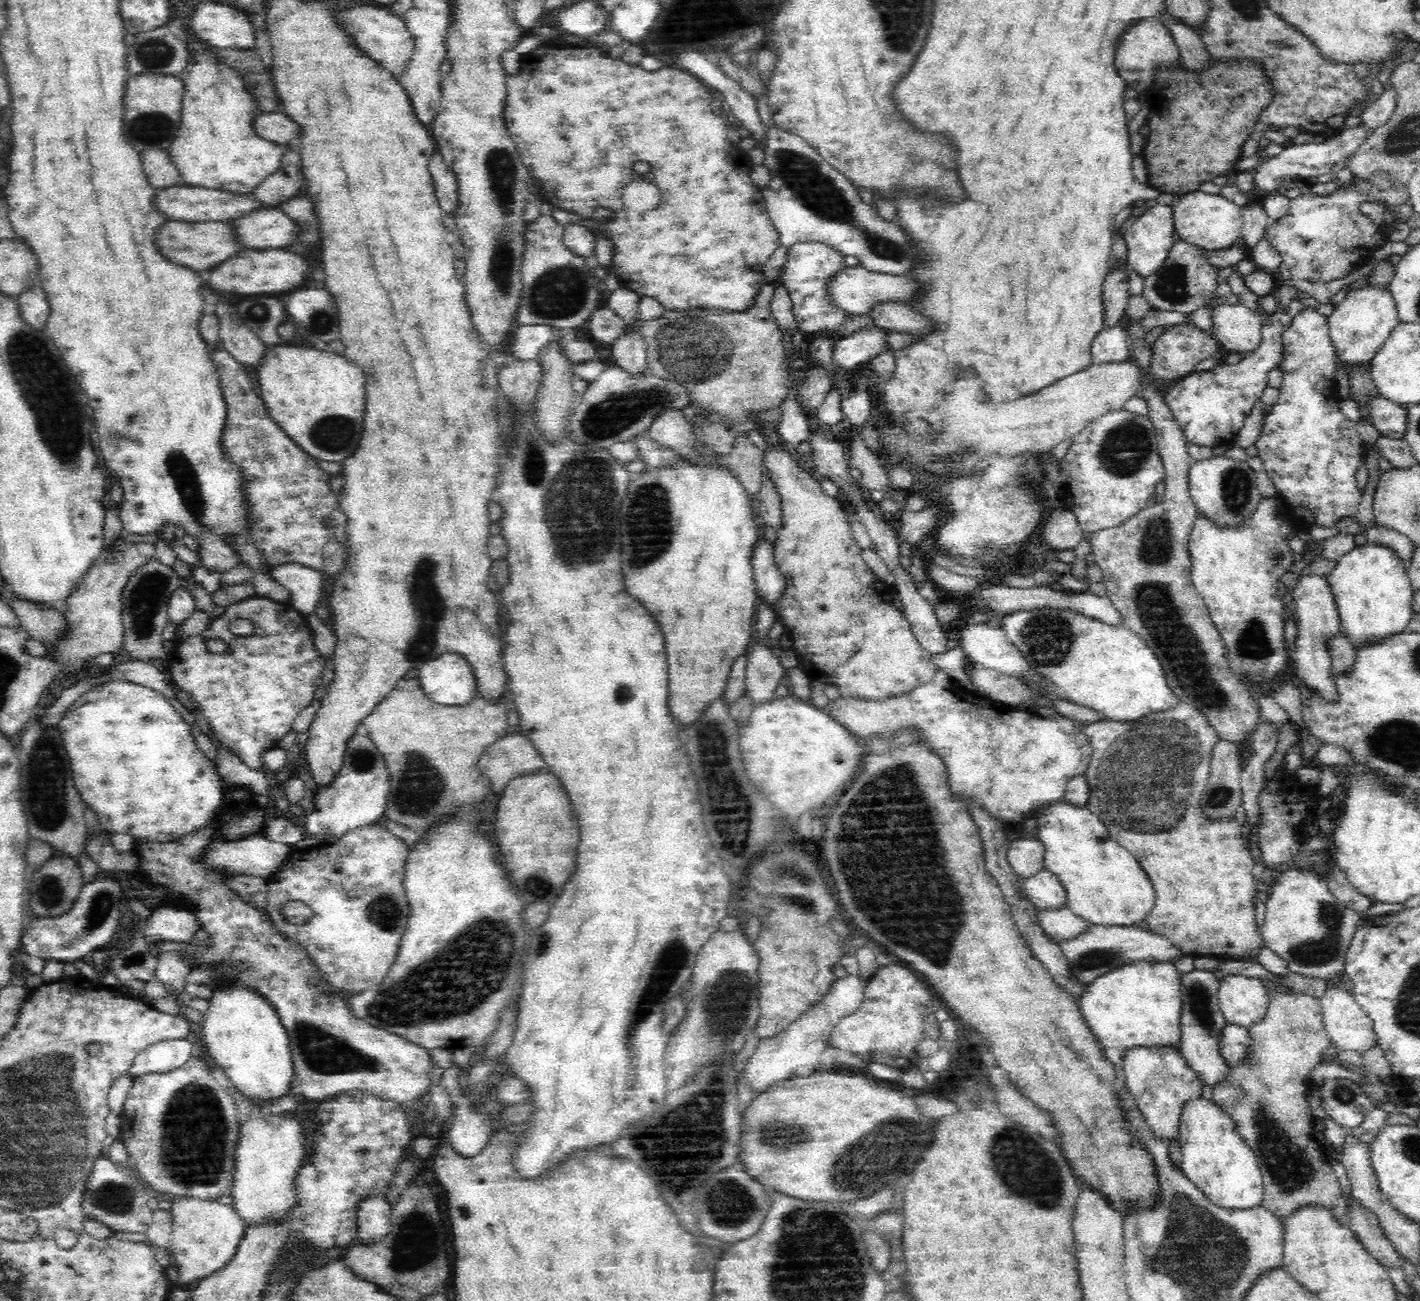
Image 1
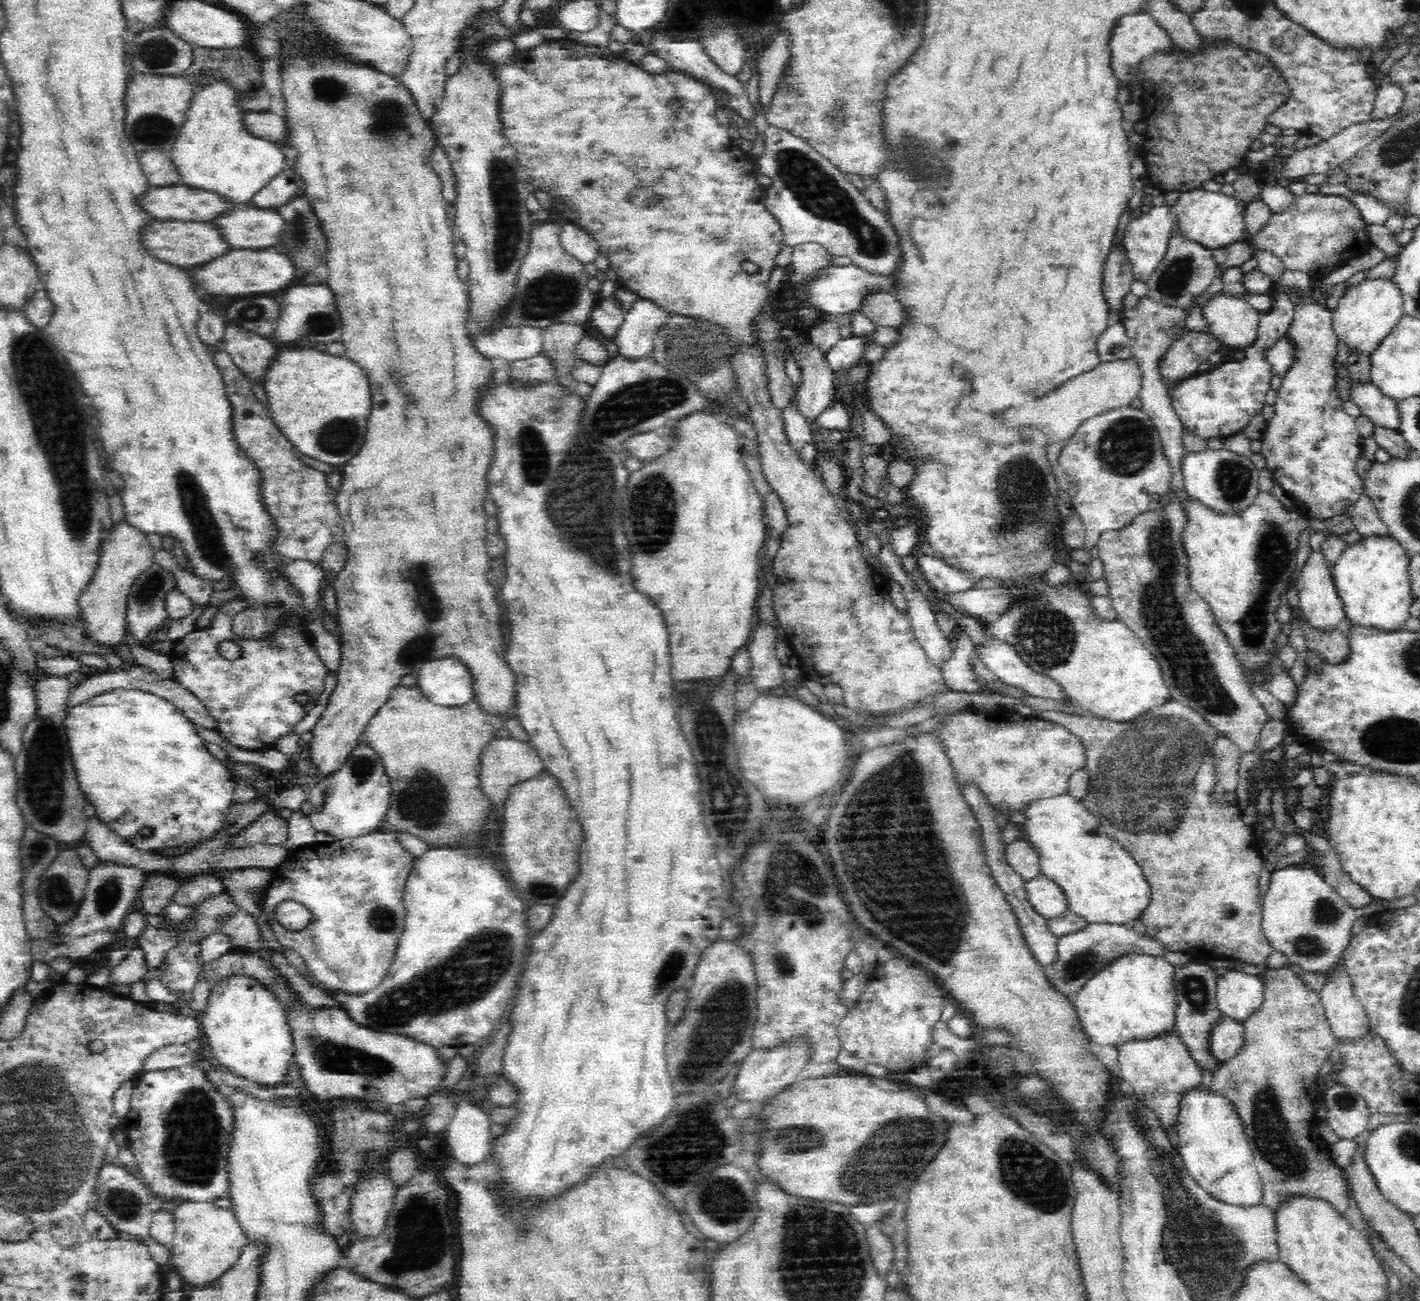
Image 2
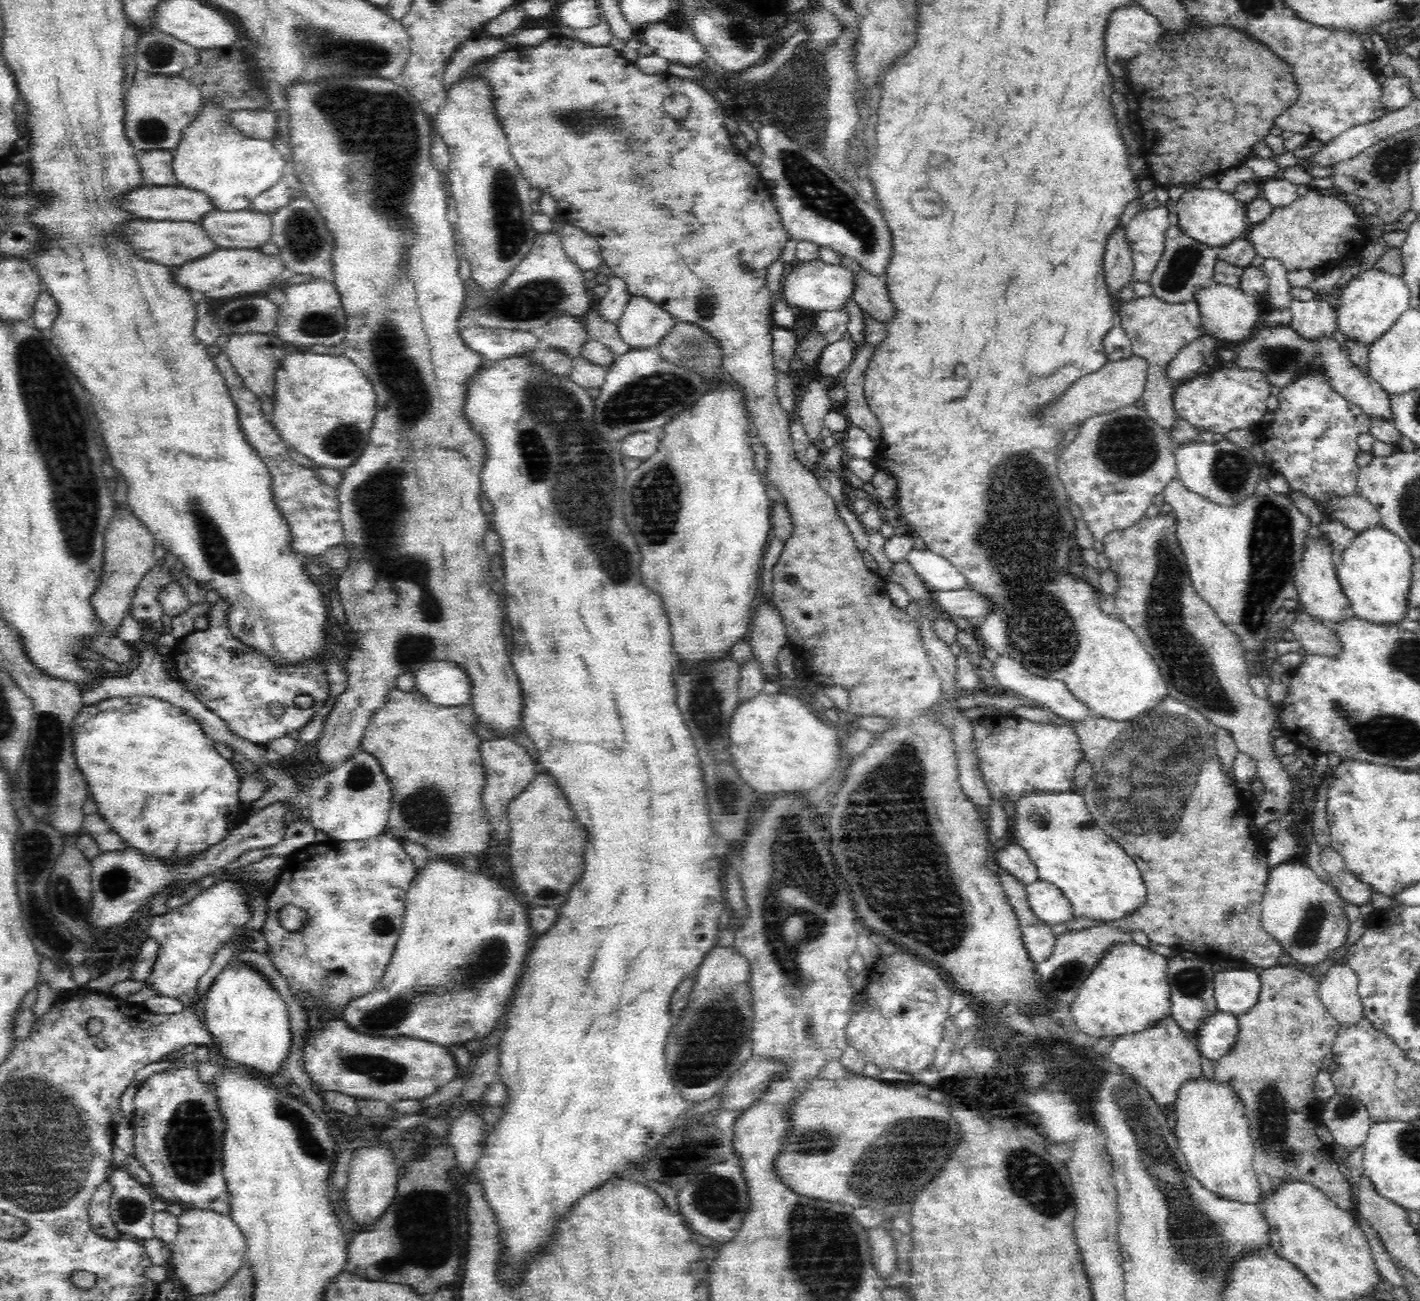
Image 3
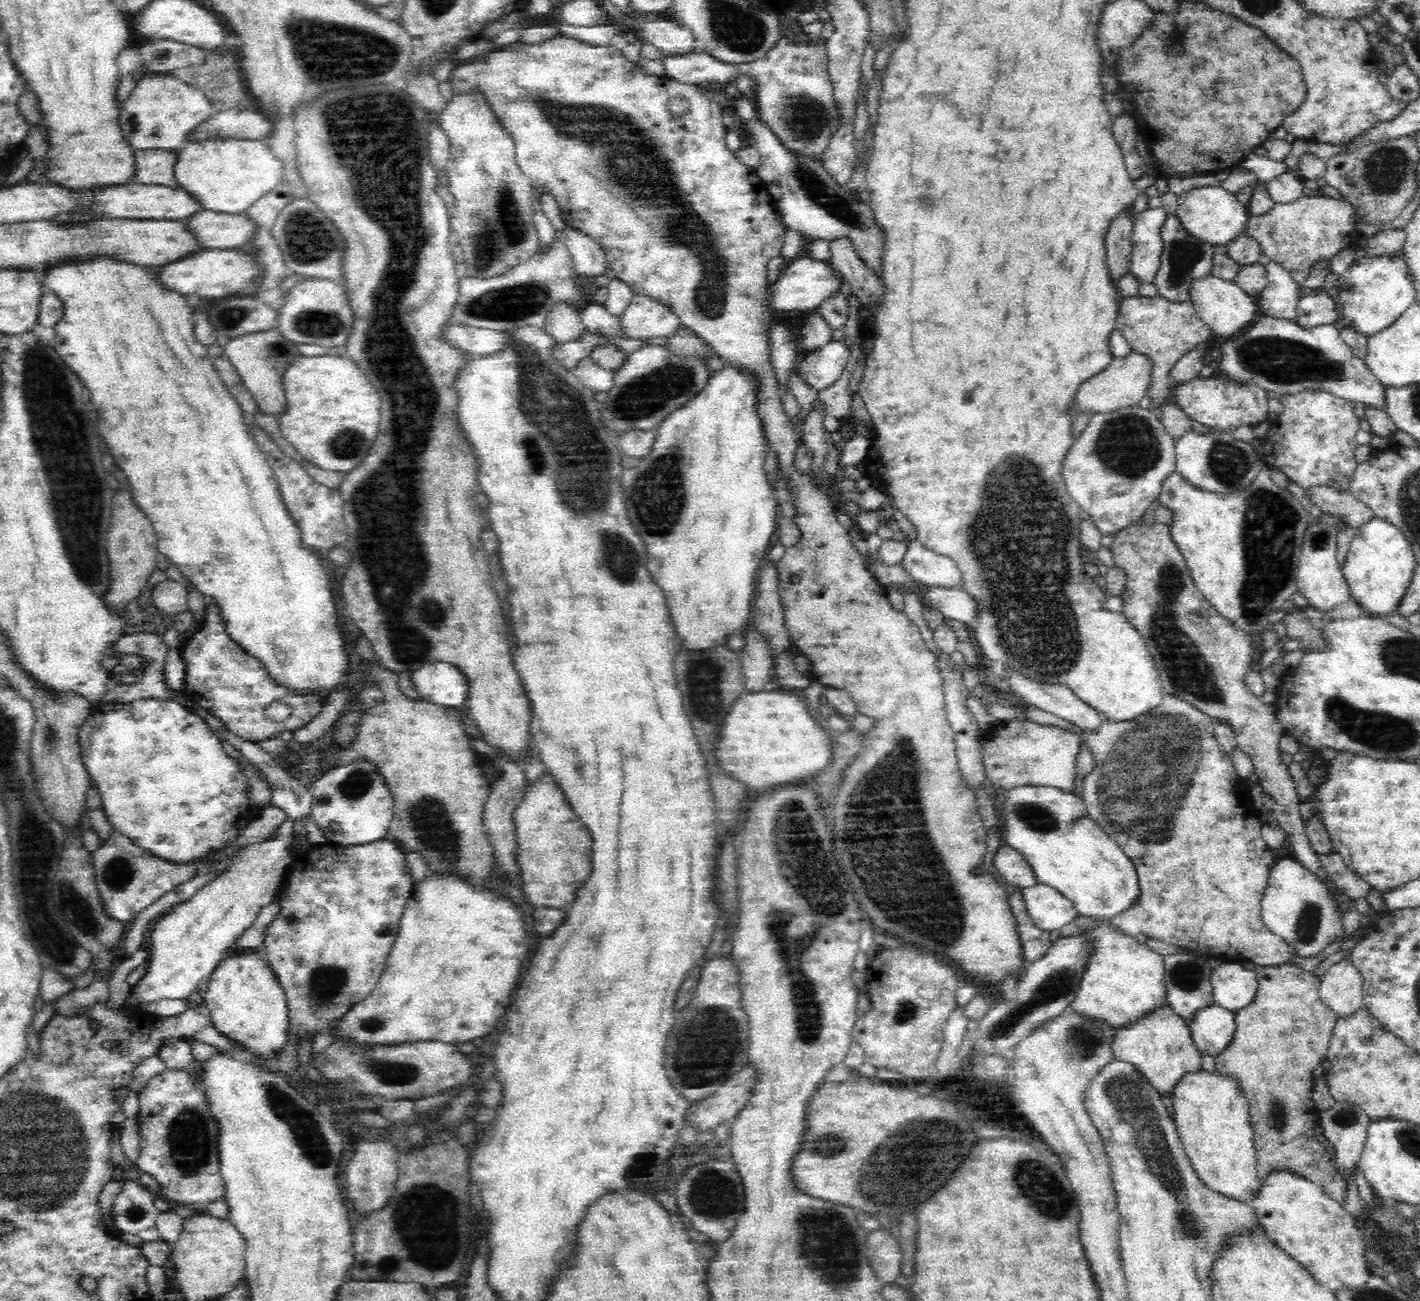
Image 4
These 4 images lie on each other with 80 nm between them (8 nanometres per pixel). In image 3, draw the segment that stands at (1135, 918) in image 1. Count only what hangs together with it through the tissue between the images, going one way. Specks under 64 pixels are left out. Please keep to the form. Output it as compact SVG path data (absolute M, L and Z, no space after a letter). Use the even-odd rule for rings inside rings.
M1032 790L1022 794L1014 802L1014 815L1008 818L1009 831L1006 842L1024 847L1036 865L1038 880L1054 884L1072 903L1076 917L1088 916L1094 920L1118 920L1132 910L1140 909L1146 900L1146 885L1138 872L1138 866L1132 858L1112 838L1109 838L1092 821L1084 797L1074 792L1051 792L1050 790Z

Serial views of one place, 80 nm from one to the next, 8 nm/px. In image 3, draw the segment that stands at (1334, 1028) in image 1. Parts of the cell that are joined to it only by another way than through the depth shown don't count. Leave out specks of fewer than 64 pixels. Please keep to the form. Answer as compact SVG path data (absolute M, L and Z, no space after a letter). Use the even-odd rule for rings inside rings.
M1343 961L1330 966L1321 980L1319 997L1338 1026L1356 1024L1365 1016L1363 1000L1357 990L1359 980Z

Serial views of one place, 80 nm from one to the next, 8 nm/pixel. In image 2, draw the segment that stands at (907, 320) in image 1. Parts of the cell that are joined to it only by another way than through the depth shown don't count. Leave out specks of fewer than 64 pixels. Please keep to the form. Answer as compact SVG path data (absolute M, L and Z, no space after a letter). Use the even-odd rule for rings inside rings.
M869 293L863 299L862 310L875 325L896 329L898 326L902 326L906 320L906 309L902 308L892 293Z

